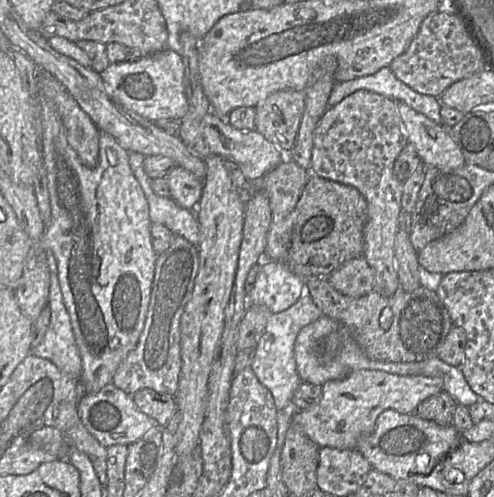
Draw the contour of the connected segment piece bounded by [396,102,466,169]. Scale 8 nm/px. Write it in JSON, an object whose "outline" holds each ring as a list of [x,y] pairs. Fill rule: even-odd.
{"outline":[[[396,102],[396,107],[407,141],[414,145],[425,166],[455,169],[466,163],[448,128],[435,123],[403,102]]]}

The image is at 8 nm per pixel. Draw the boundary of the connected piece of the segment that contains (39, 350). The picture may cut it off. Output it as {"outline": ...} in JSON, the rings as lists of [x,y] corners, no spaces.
{"outline":[[[47,252],[47,263],[50,270],[50,323],[42,342],[31,350],[31,354],[50,360],[70,377],[81,379],[82,361],[70,316],[63,302],[57,261],[52,252]]]}

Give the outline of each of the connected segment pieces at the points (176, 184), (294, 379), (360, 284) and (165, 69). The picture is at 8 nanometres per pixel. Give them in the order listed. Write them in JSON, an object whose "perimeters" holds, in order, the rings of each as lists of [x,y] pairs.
{"perimeters":[[[[177,165],[167,176],[171,198],[182,208],[196,210],[203,191],[203,180]]],[[[305,286],[300,298],[293,305],[270,316],[264,333],[257,343],[250,368],[260,383],[272,394],[278,410],[292,409],[294,392],[302,383],[295,364],[294,344],[296,338],[305,326],[314,322],[321,315],[320,309],[313,302],[308,288]]],[[[364,257],[344,262],[326,278],[337,291],[352,298],[374,290],[375,274]]],[[[164,49],[134,61],[110,63],[100,75],[114,99],[140,116],[156,122],[168,132],[177,134],[178,122],[189,108],[185,89],[185,66],[177,52]]]]}

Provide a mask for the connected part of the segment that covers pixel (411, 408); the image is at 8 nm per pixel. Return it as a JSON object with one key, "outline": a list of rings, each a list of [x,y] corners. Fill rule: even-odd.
{"outline":[[[360,370],[343,379],[322,385],[318,403],[307,410],[295,410],[291,423],[302,430],[319,447],[355,449],[360,437],[372,433],[377,418],[386,410],[414,413],[429,397],[443,391],[443,381],[423,375],[401,376],[385,371]]]}

